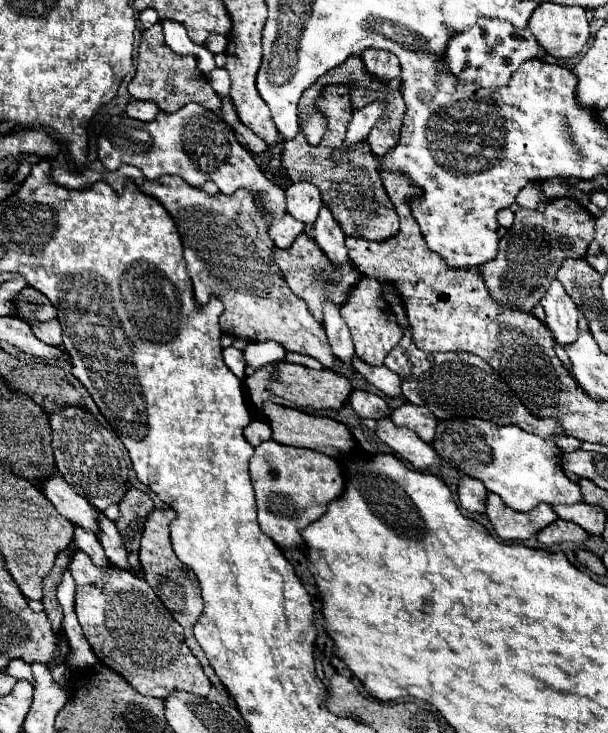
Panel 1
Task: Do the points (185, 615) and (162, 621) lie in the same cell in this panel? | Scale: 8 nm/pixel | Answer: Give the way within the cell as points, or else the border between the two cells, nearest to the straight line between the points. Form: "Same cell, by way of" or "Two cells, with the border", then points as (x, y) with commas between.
Two cells, with the border (155, 595), (162, 601), (163, 607), (166, 607), (167, 611), (171, 612), (179, 627), (183, 628), (183, 639), (187, 644)

